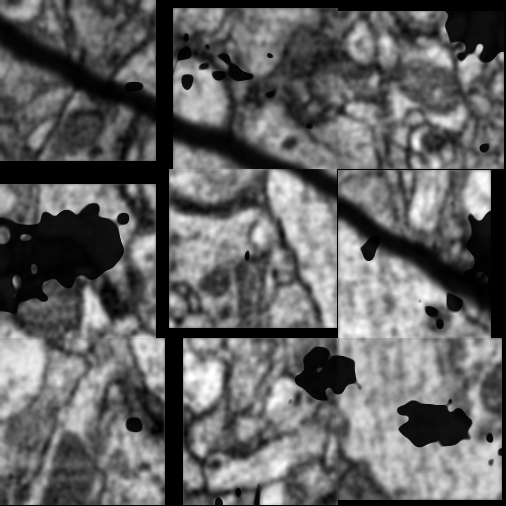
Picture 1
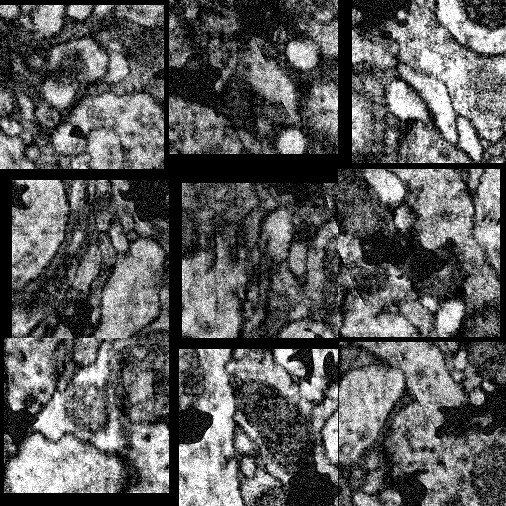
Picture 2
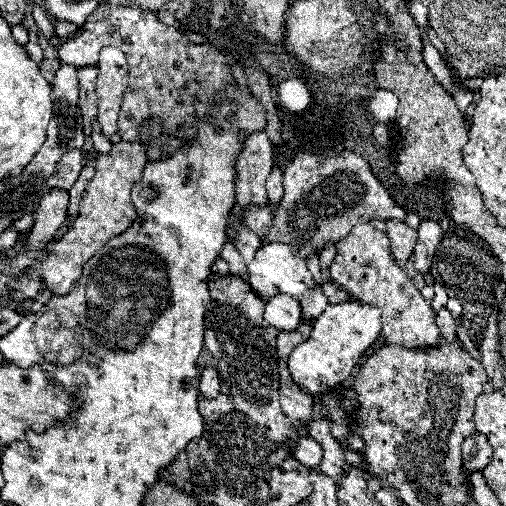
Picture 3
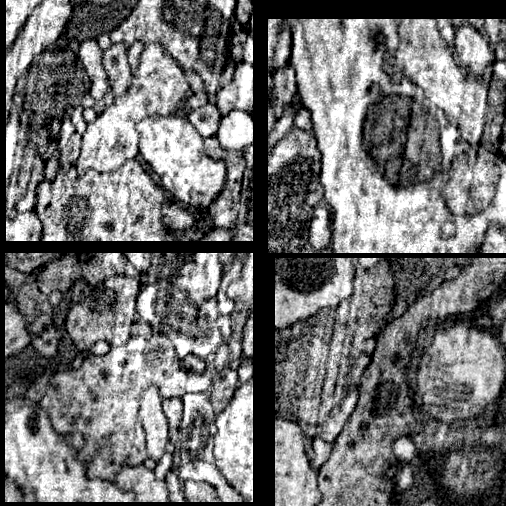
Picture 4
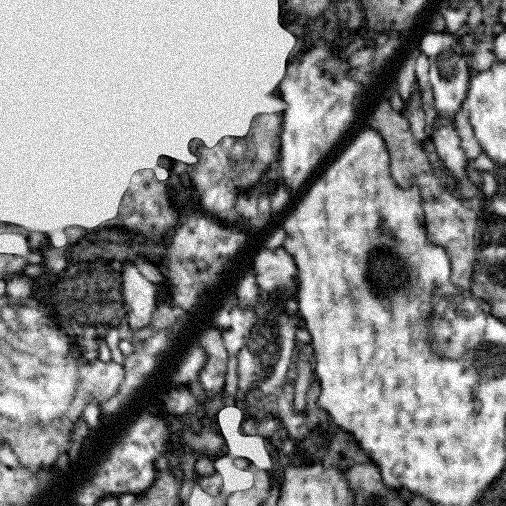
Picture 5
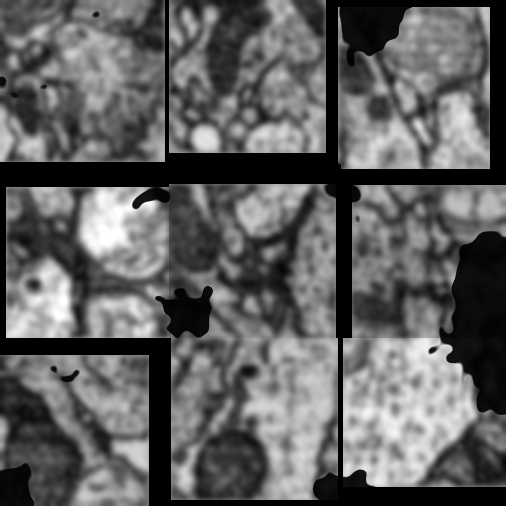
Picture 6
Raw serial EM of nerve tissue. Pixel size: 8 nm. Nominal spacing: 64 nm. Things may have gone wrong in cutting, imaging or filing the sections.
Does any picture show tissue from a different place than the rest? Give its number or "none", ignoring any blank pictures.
none

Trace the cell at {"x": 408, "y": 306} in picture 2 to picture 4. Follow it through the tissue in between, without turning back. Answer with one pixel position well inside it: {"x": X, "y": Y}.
{"x": 115, "y": 64}

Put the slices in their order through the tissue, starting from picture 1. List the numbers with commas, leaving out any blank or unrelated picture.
1, 5, 6, 4, 3, 2

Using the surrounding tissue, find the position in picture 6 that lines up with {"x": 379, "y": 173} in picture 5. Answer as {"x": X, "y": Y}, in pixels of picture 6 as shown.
{"x": 233, "y": 371}

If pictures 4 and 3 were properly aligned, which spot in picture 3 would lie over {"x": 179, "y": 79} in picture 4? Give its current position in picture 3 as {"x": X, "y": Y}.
{"x": 339, "y": 262}

